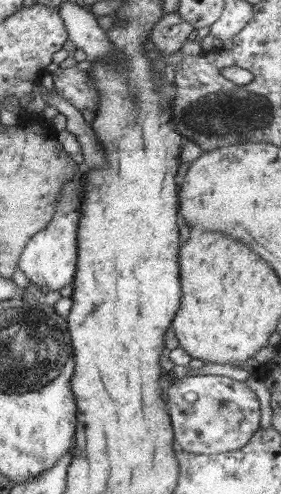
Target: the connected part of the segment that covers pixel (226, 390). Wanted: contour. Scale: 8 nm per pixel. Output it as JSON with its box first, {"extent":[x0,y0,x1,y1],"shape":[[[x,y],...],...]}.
{"extent":[167,375,260,455],"shape":[[[221,375],[184,376],[170,385],[167,411],[178,449],[194,455],[214,455],[242,448],[260,429],[260,402],[243,381]]]}

